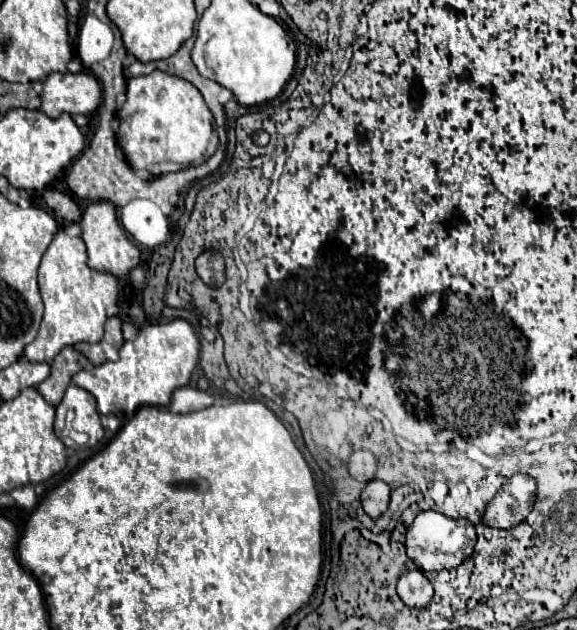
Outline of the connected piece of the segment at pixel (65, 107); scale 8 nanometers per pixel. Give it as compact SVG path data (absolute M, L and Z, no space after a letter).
M51 73L43 81L41 111L51 119L63 113L91 115L101 103L101 87L91 73Z

